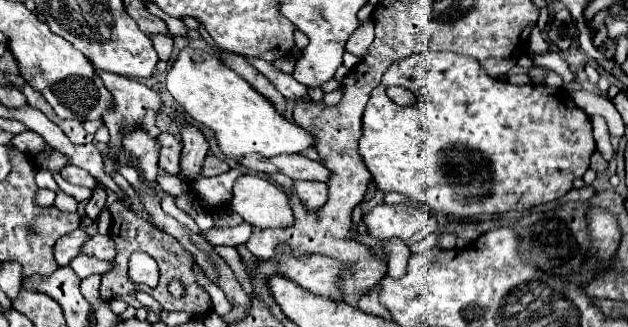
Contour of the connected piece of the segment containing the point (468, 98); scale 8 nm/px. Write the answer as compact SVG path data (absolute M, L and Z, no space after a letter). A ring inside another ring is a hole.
M426 51L420 55L410 55L408 59L402 59L394 65L388 67L388 71L384 73L380 85L372 91L368 105L364 109L362 115L362 137L360 137L360 153L364 157L364 163L368 167L368 171L372 173L372 179L376 183L376 187L384 193L388 191L398 191L404 193L408 199L418 201L422 205L426 205L430 211L436 213L444 213L450 217L462 217L462 219L478 219L482 215L498 215L504 211L526 211L534 205L544 205L550 201L556 201L560 197L564 197L570 189L574 179L580 179L586 169L590 167L590 155L594 153L596 143L592 137L592 123L590 117L572 101L572 95L564 89L554 89L548 85L510 85L508 81L500 81L500 79L492 79L478 61L474 61L472 57L466 55L456 55L450 51ZM390 85L402 85L408 87L414 95L416 95L416 103L410 107L400 107L396 105L388 95L386 89Z

